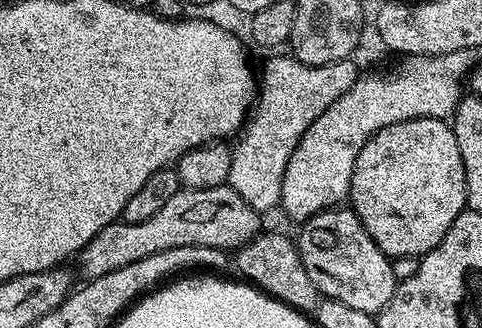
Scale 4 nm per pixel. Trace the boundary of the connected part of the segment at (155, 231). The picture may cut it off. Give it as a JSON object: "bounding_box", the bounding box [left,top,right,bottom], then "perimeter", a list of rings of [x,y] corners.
{"bounding_box":[77,185,262,281],"perimeter":[[[230,185],[203,189],[184,189],[168,200],[150,219],[142,223],[129,223],[122,219],[109,223],[77,255],[79,273],[83,279],[92,281],[109,271],[129,267],[146,255],[165,251],[173,247],[203,246],[224,251],[237,251],[259,235],[262,230],[262,214],[251,207],[245,199],[233,191]]]}

